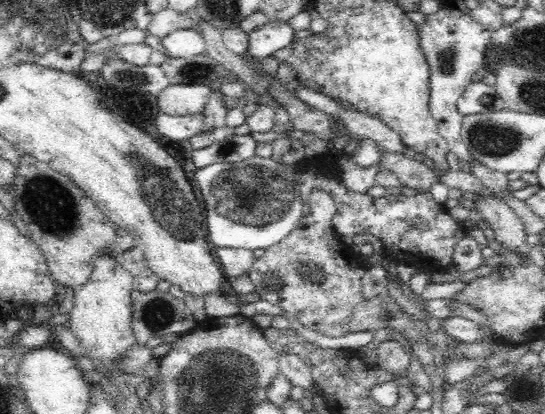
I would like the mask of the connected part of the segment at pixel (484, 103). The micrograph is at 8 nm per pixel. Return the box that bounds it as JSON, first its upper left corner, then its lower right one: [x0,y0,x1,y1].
[457,81,505,115]

